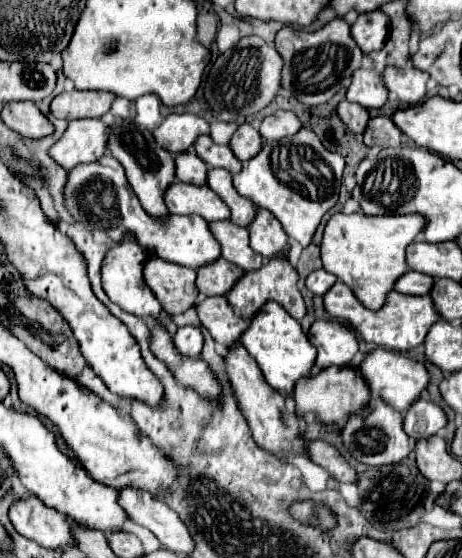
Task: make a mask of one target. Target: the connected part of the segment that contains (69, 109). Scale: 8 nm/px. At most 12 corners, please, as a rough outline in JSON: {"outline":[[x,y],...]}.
{"outline":[[62,92],[50,110],[56,118],[100,118],[112,92]]}

